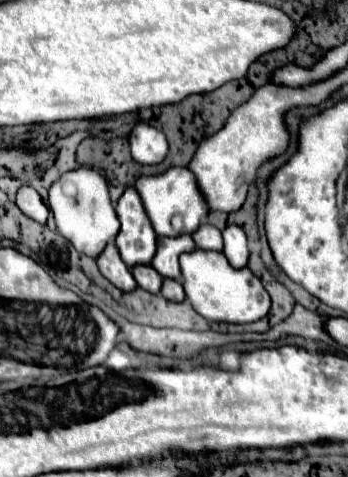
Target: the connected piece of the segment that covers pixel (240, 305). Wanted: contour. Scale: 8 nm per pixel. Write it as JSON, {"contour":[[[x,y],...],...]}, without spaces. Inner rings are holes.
{"contour":[[[195,249],[191,253],[183,253],[181,273],[187,299],[205,319],[225,323],[251,323],[263,319],[269,311],[269,293],[265,291],[261,281],[247,267],[233,269],[221,251]]]}

